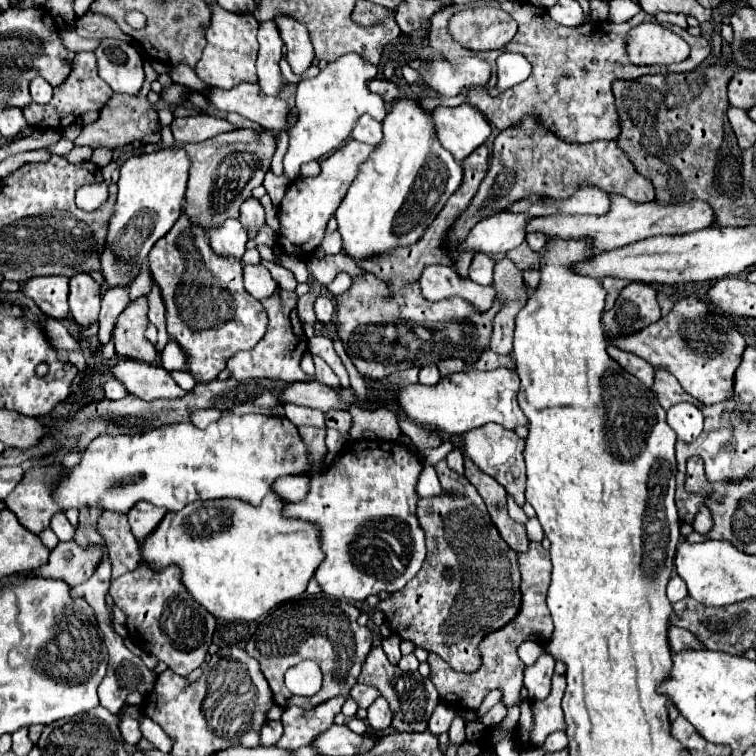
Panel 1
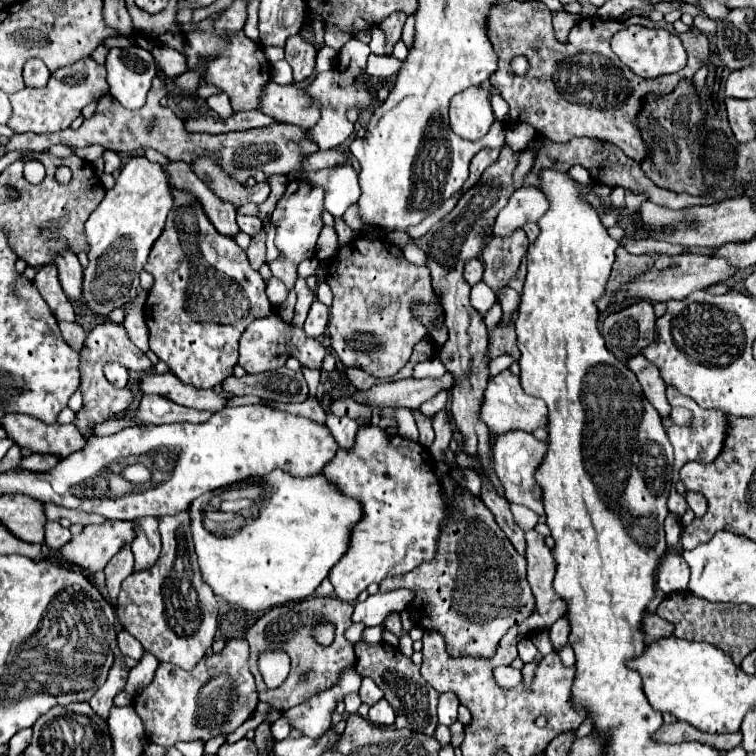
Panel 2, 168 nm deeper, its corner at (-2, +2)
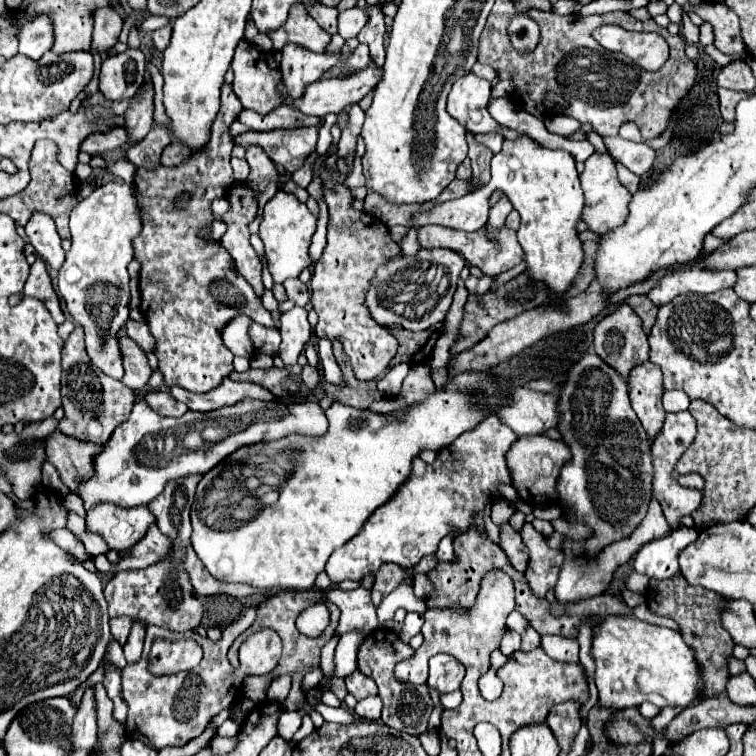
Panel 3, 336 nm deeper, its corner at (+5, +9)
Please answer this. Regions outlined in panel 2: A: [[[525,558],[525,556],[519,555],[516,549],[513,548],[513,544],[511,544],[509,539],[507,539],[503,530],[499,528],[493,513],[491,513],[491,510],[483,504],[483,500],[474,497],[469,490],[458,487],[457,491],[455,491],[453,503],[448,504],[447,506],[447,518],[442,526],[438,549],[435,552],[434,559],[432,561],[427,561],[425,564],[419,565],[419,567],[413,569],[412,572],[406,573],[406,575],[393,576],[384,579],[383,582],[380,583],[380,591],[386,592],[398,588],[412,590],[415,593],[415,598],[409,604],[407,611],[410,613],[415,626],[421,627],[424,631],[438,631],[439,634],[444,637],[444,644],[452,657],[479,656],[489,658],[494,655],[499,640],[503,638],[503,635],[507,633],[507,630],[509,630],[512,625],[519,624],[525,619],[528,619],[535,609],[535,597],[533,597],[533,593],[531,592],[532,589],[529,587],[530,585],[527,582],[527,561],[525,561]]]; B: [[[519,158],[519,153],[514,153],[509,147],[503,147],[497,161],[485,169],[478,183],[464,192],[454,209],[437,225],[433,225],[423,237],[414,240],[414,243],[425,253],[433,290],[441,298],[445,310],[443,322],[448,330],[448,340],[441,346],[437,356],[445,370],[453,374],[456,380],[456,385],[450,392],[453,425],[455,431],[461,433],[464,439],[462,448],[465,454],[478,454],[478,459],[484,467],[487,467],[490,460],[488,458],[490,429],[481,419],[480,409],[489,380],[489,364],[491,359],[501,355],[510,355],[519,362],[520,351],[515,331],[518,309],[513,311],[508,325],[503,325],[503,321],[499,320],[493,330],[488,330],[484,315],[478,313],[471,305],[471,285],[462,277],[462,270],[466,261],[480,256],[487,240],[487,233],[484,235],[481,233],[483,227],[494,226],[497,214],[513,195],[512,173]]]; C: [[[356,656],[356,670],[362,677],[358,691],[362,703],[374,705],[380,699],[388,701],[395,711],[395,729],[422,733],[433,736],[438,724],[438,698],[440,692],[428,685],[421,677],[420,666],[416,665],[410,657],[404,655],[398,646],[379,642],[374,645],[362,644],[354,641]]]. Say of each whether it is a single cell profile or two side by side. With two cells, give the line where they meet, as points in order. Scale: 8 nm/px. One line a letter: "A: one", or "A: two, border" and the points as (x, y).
A: one
B: two, border (488, 330), (485, 349), (490, 359)
C: two, border (362, 678), (368, 676), (382, 691), (384, 697)

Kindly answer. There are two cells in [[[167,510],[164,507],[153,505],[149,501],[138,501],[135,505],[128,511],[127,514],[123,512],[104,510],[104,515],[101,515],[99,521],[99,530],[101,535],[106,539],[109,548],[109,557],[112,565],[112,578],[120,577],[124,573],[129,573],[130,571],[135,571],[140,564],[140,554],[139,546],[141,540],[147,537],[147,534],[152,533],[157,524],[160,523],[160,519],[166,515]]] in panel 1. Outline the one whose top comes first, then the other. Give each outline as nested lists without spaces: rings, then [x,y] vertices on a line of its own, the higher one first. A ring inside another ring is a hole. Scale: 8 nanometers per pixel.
[[[138,501],[128,511],[127,516],[131,527],[131,532],[138,542],[145,539],[147,534],[152,533],[160,519],[166,515],[167,510],[164,507],[153,505],[149,501]]]
[[[104,510],[99,530],[106,539],[112,565],[112,578],[135,571],[140,564],[140,542],[131,532],[127,514]]]

